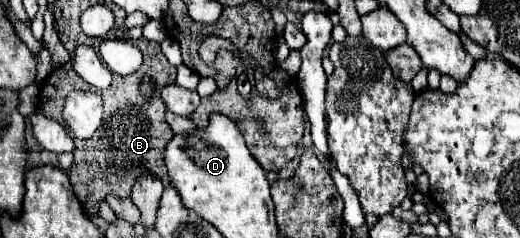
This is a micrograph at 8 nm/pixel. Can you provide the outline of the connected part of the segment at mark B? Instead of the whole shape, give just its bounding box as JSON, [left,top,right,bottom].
[69,42,175,216]

